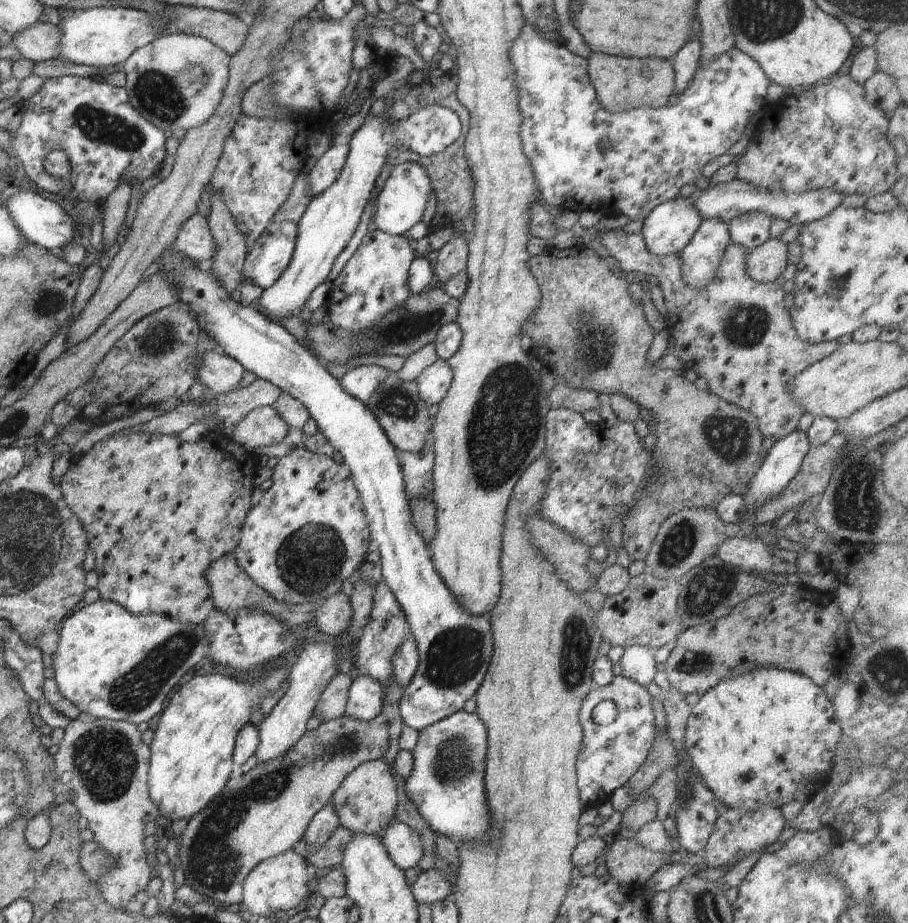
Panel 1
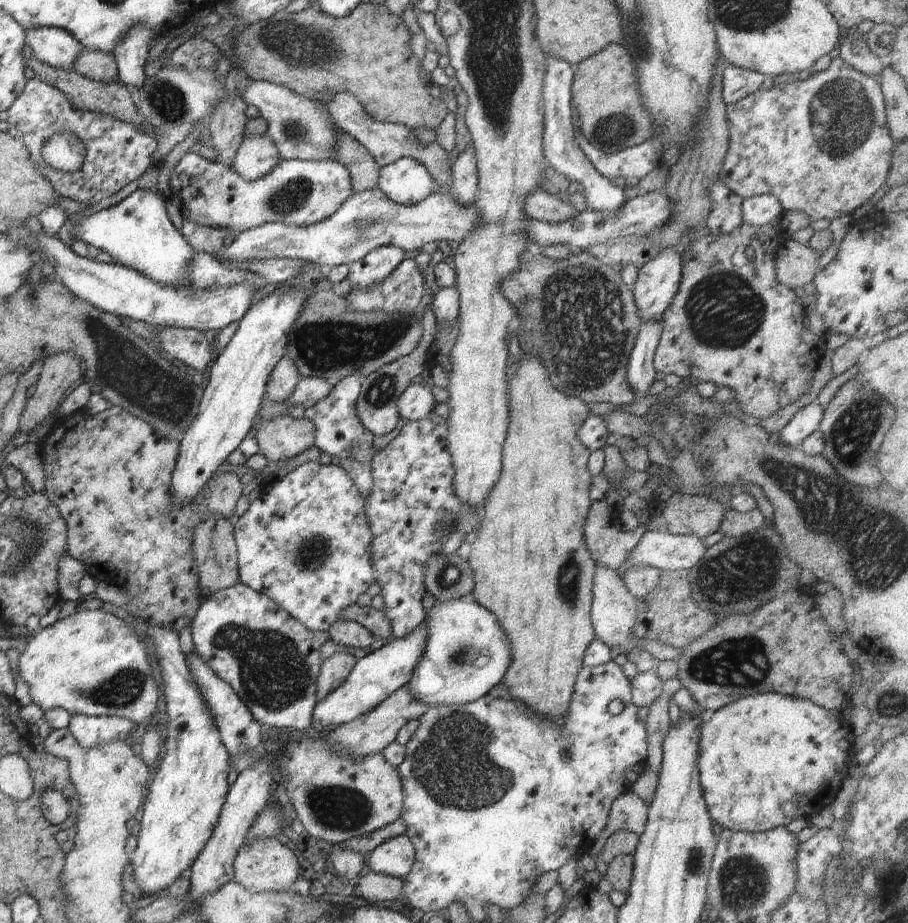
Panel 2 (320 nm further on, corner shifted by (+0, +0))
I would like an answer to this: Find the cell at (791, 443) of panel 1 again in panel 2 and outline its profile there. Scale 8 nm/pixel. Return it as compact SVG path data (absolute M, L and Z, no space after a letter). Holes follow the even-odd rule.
M816 401L803 406L779 433L781 442L792 447L800 446L808 436L819 431L824 412L824 408Z

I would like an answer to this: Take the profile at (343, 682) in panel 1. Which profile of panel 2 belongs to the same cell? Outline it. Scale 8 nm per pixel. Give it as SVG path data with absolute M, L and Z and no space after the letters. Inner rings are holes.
M338 652L321 663L317 679L317 702L341 686L355 668L356 658L348 652Z

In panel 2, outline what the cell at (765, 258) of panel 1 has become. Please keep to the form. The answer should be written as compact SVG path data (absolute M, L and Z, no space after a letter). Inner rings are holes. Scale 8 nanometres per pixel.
M788 238L787 242L782 244L775 256L775 270L777 280L794 291L798 287L807 288L810 286L818 272L817 265L821 254L814 251L809 245L802 245Z

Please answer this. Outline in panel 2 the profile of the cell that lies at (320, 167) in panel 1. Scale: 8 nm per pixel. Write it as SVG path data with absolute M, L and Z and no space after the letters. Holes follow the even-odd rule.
M197 149L188 151L170 176L172 192L178 195L183 215L192 223L204 227L227 229L239 233L263 226L267 223L285 223L294 227L311 226L331 218L350 196L353 196L348 170L337 160L302 161L299 159L282 159L275 169L263 178L246 181L230 167L217 161L203 158Z

